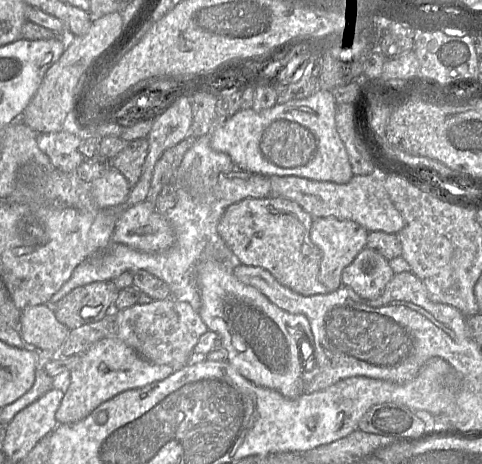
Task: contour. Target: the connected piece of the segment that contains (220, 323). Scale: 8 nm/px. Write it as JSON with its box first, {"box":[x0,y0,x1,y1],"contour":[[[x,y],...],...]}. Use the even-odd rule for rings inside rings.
{"box":[199,260,318,398],"contour":[[[205,260],[199,267],[201,307],[199,315],[208,330],[216,332],[227,352],[227,362],[243,377],[254,384],[275,390],[287,398],[297,398],[305,392],[305,383],[318,373],[314,340],[311,347],[311,327],[307,317],[291,314],[274,305],[258,289],[241,283],[232,273],[231,266],[214,260]]]}

